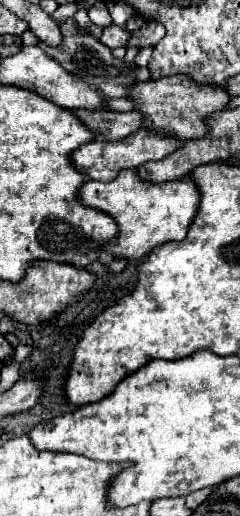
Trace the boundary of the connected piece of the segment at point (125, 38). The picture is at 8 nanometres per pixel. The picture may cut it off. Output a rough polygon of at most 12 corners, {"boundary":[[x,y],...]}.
{"boundary":[[112,23],[102,29],[100,41],[110,49],[124,47],[130,33]]}

